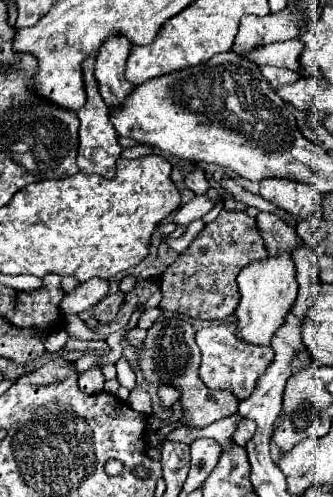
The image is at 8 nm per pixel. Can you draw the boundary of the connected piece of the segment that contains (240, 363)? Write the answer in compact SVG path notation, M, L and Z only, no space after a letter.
M237 321L211 323L197 331L197 345L201 349L201 377L211 389L231 389L239 401L247 399L255 389L255 381L263 375L263 369L273 361L273 349L267 345L253 345L237 335Z

